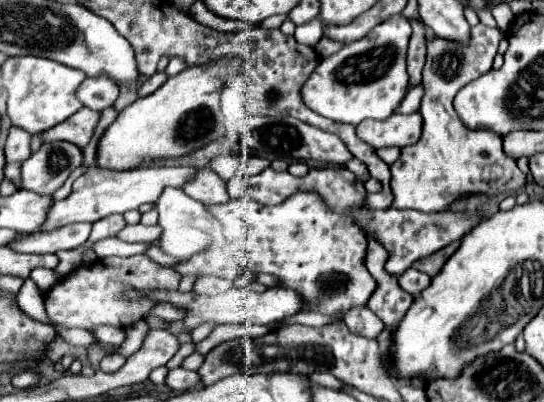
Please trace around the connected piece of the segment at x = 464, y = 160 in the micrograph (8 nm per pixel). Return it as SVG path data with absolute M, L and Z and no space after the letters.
M476 24L470 34L468 44L442 40L440 36L426 42L426 64L422 70L424 96L418 110L422 116L422 136L416 144L402 148L400 158L390 164L390 188L394 194L390 208L438 212L462 194L516 192L526 184L526 176L518 170L516 162L504 156L502 136L488 130L468 130L452 106L458 90L486 74L498 52L498 28Z

